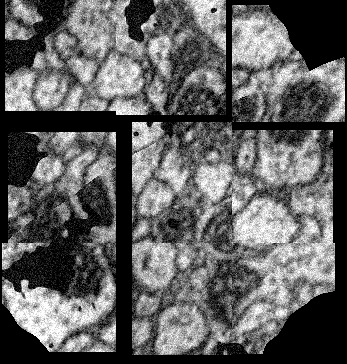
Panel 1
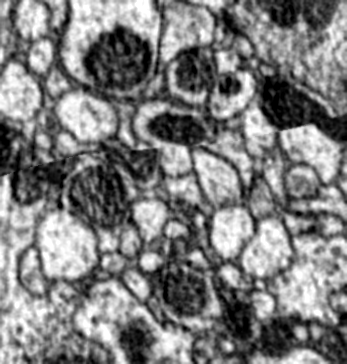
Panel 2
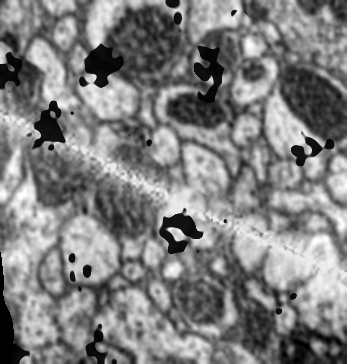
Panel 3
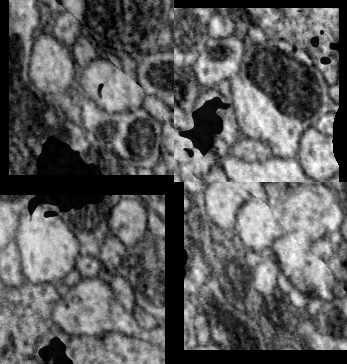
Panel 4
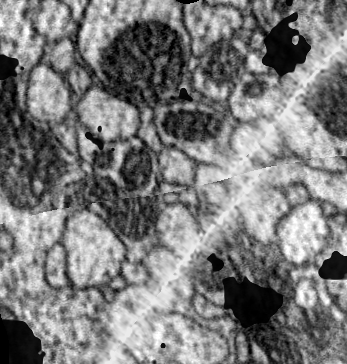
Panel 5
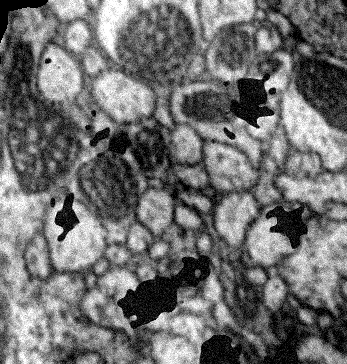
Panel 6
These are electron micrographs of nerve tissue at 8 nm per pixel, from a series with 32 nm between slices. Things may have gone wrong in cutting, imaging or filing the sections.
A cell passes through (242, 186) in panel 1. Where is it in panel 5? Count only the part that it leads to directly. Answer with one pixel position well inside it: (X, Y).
(136, 274)

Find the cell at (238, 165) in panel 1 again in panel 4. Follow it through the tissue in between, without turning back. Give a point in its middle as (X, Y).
(122, 288)

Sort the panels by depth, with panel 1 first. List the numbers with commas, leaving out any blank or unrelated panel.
1, 2, 3, 6, 4, 5

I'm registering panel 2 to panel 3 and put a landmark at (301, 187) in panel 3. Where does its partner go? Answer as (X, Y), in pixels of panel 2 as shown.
(315, 192)

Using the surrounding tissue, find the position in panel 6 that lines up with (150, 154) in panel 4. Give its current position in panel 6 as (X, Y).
(159, 165)

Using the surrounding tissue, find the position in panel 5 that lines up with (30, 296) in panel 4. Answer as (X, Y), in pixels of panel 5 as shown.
(76, 300)

